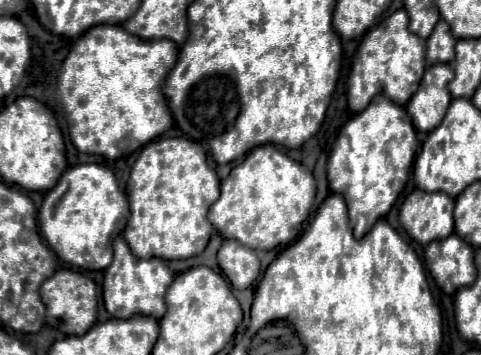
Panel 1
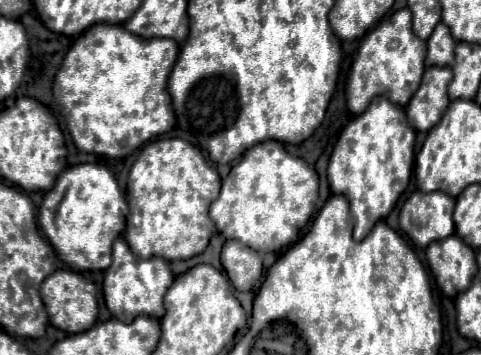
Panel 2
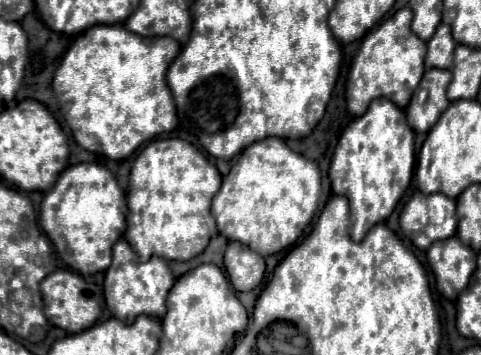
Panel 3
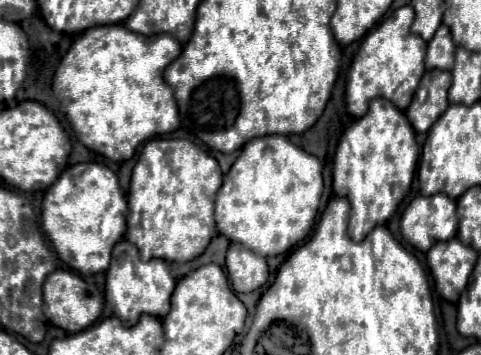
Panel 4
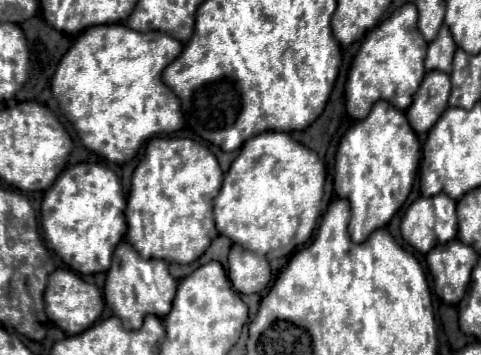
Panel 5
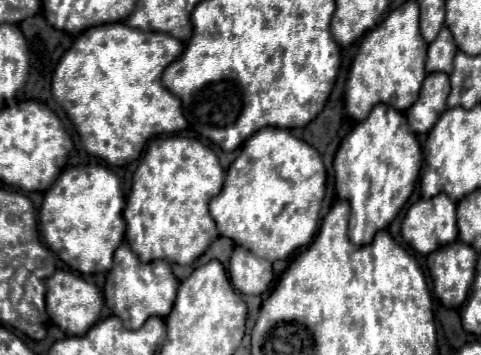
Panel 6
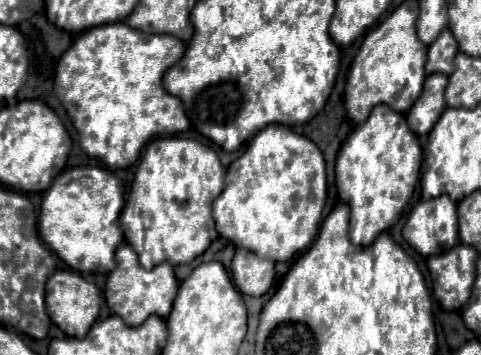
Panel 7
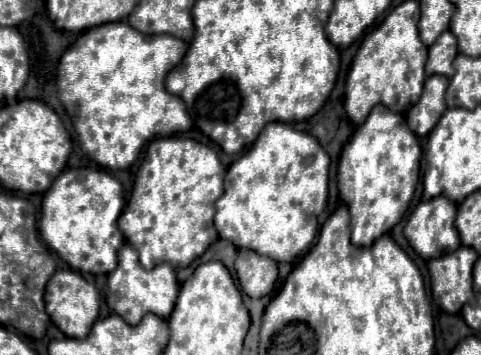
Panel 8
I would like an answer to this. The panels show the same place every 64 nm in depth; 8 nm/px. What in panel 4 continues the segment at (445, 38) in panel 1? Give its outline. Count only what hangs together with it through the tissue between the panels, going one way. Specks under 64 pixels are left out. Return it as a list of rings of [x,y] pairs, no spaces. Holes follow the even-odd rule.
[[[442,24],[434,34],[434,38],[427,43],[425,69],[450,72],[454,66],[454,50],[456,50],[456,44],[452,42],[450,28]]]

